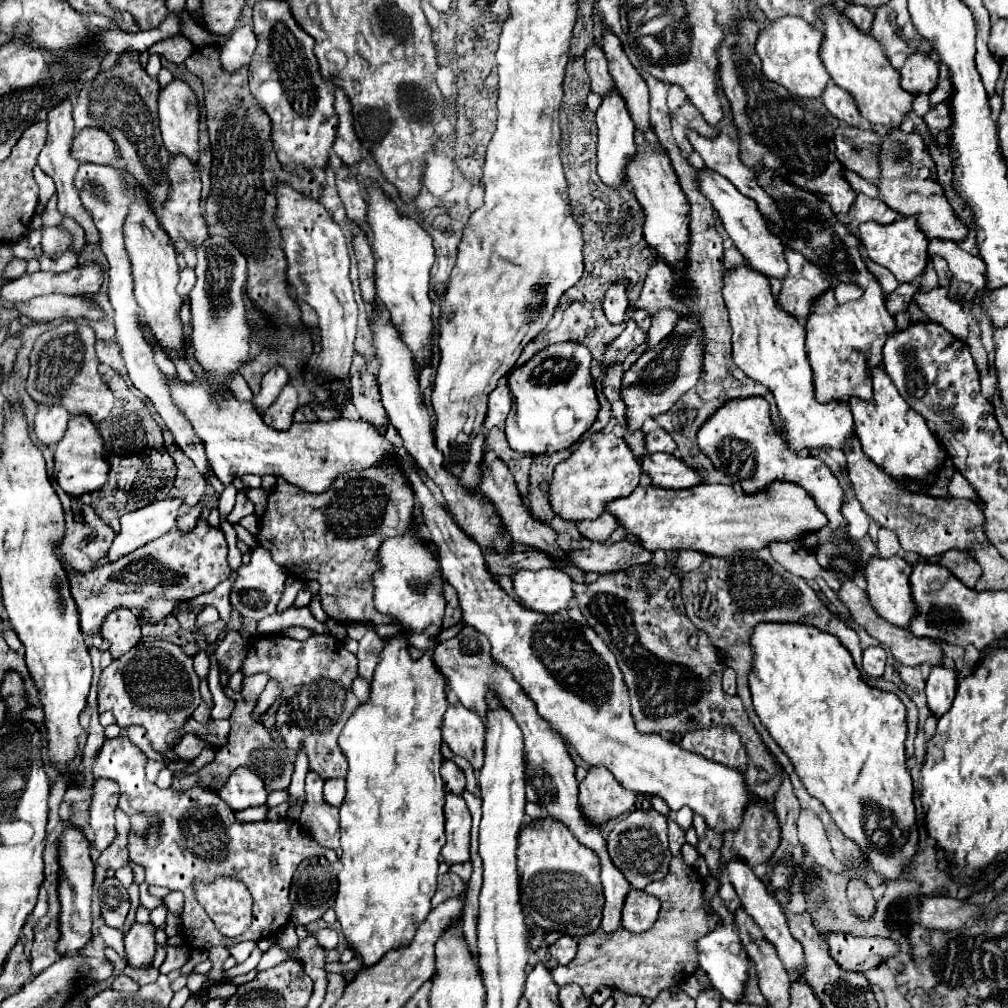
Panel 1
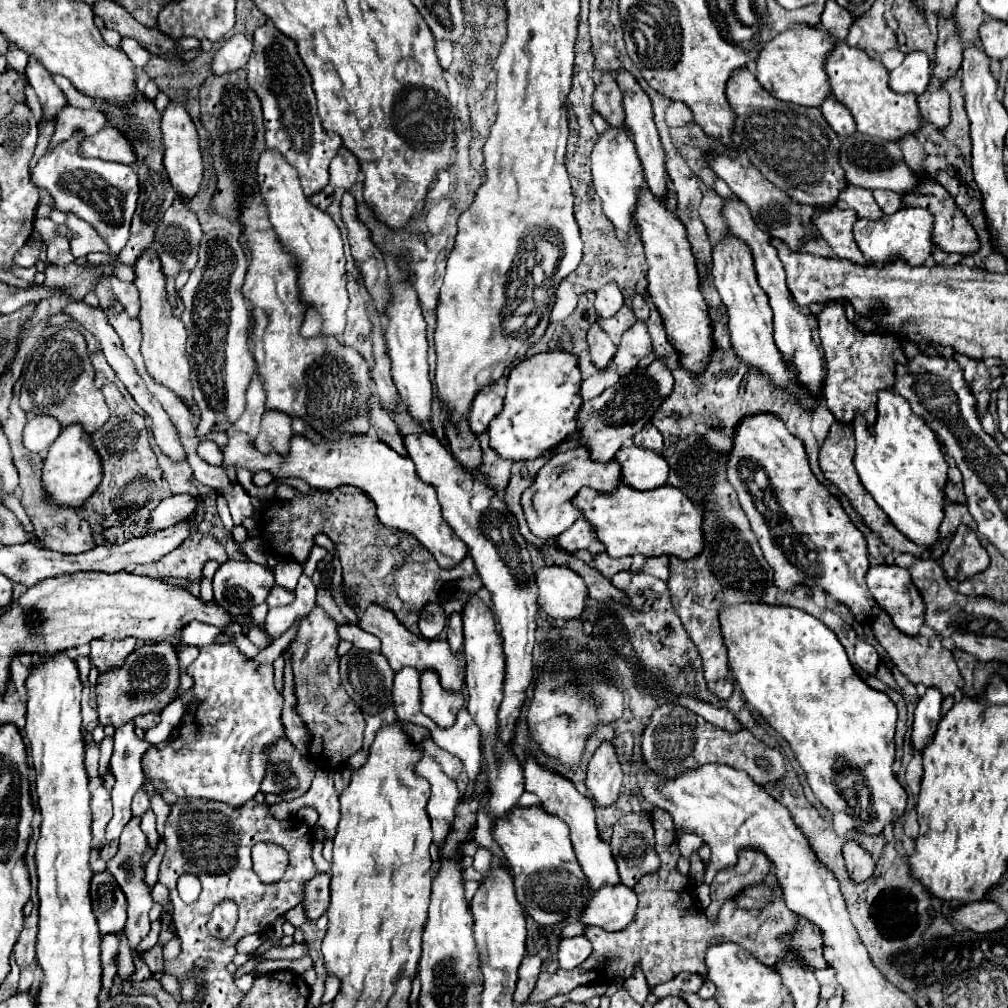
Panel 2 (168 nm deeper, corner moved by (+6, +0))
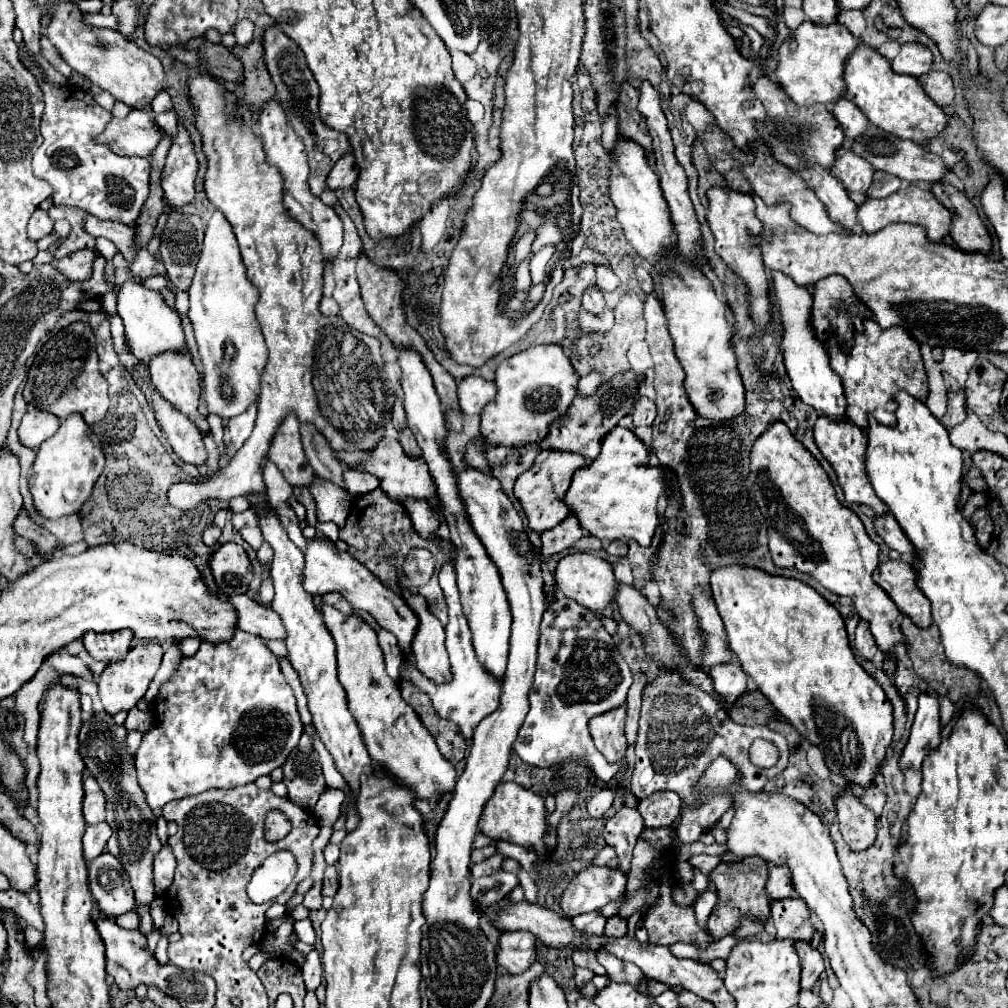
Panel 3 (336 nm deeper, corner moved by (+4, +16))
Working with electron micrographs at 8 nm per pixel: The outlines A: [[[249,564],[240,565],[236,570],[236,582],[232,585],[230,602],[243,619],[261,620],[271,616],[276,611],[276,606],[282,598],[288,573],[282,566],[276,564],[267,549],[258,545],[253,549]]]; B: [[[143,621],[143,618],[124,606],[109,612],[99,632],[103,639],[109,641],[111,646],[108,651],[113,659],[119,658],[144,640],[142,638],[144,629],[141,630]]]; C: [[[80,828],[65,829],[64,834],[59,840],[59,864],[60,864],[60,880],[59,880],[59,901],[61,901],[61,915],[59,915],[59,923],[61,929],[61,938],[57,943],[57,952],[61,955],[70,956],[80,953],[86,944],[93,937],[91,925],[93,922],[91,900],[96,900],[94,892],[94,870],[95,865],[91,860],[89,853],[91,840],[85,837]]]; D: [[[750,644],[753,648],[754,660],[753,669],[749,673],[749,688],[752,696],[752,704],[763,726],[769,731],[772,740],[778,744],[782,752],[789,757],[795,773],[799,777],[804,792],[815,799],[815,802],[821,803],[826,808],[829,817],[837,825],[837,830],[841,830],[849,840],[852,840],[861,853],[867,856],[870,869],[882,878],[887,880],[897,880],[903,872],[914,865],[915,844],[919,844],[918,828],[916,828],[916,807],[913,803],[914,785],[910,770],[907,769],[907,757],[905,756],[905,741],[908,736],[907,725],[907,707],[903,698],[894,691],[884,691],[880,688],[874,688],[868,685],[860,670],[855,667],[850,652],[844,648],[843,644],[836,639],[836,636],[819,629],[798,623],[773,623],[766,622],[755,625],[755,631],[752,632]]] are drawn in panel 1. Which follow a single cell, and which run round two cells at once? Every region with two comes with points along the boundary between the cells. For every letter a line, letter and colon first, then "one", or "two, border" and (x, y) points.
A: one
B: one
C: one
D: one

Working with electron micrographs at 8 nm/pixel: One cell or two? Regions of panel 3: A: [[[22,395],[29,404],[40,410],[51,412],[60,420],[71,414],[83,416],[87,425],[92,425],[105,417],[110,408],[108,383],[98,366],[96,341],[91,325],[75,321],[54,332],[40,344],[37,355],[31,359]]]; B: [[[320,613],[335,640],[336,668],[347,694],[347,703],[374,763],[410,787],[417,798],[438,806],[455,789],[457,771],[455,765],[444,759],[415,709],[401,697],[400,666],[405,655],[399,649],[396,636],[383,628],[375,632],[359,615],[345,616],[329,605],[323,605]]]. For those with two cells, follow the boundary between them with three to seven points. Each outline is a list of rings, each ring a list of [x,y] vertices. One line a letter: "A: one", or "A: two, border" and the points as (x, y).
A: one
B: two, border (376, 632), (377, 642), (384, 657), (385, 670), (398, 681)

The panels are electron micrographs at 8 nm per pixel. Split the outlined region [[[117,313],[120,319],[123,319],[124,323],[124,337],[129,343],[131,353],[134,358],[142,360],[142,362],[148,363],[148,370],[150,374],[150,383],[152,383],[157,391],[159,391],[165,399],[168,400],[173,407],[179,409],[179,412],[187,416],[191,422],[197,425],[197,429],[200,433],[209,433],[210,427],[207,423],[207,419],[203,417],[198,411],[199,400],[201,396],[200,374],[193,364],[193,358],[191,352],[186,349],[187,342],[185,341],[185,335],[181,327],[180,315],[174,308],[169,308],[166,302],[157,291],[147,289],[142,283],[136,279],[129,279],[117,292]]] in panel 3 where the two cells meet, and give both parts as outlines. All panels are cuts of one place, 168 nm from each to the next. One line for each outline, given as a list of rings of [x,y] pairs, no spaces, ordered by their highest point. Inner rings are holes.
[[[129,279],[117,292],[117,313],[124,323],[124,337],[129,343],[134,358],[149,363],[152,356],[166,351],[186,349],[187,342],[181,327],[180,315],[169,308],[157,291],[147,289],[136,279]]]
[[[188,349],[178,351],[160,352],[152,356],[148,363],[150,374],[150,383],[159,391],[173,407],[179,409],[179,412],[187,416],[191,422],[197,425],[200,433],[209,433],[210,427],[207,419],[198,411],[199,400],[201,396],[200,374],[193,364],[191,352]]]

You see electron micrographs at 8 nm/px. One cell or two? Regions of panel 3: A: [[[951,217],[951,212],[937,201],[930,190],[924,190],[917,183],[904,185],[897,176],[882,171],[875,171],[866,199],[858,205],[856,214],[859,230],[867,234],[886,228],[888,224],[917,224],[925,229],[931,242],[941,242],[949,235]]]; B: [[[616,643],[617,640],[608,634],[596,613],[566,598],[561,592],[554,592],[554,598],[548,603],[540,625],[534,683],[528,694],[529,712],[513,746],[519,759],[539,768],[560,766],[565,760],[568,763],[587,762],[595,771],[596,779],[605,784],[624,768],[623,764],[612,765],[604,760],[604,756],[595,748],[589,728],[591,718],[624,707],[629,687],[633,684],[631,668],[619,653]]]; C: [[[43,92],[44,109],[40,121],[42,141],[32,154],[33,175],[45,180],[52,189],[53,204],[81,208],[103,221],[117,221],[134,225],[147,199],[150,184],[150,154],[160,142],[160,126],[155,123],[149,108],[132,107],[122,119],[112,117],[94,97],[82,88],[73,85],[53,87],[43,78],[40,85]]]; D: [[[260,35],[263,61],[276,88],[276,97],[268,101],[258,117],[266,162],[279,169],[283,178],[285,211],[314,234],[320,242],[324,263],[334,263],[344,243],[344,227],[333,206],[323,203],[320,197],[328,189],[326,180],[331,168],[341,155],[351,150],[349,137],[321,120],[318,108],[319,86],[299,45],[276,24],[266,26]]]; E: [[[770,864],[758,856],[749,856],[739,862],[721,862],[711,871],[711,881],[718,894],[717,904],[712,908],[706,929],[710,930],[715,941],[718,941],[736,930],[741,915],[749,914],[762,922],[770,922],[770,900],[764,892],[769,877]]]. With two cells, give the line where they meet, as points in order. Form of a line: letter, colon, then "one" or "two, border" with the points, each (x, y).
A: two, border (903, 185), (885, 197), (866, 197)
B: one
C: two, border (112, 117), (94, 139), (99, 143), (105, 143), (119, 155), (147, 157)
D: two, border (277, 97), (292, 130), (303, 144), (309, 171), (308, 187), (319, 197)
E: one

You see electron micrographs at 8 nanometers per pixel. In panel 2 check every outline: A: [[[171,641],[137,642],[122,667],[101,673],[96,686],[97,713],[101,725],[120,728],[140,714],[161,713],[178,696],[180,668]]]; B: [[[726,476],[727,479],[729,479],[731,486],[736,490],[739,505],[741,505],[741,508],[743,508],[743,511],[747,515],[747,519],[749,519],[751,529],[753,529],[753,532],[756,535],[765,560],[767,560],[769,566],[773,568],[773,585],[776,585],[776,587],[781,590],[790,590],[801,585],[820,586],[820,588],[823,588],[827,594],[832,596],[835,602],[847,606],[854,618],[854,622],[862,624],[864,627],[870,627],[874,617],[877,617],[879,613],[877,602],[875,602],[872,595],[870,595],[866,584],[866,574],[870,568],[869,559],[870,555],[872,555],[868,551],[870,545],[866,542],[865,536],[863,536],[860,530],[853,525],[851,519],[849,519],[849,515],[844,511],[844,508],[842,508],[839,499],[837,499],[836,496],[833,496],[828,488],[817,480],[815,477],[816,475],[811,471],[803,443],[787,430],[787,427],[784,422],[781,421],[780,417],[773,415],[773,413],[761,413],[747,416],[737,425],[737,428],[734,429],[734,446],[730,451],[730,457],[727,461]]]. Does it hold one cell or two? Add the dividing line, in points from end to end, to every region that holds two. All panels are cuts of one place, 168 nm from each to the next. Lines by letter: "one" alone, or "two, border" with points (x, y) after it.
A: one
B: one

